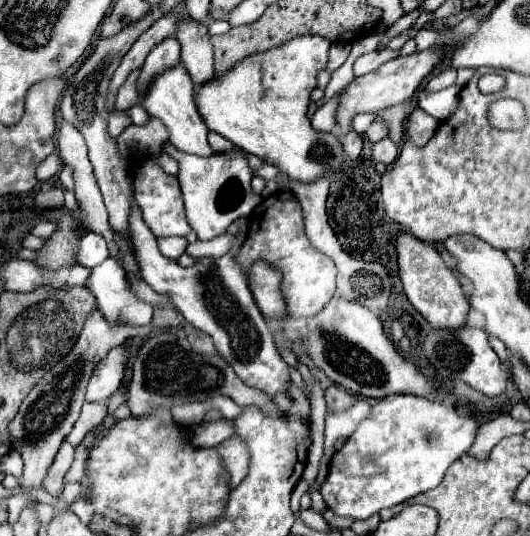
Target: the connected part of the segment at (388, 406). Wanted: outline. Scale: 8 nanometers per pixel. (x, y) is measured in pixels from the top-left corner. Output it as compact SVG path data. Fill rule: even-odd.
M388 395L372 405L372 415L364 419L352 433L352 437L346 439L342 449L334 453L328 477L320 487L320 493L328 509L332 509L336 515L346 515L352 519L368 519L370 515L378 513L384 507L392 507L396 503L402 503L410 497L416 497L418 493L436 487L444 479L448 467L456 459L460 459L460 455L468 451L468 447L472 447L478 429L480 429L478 417L464 415L454 405L442 401L430 401L416 395ZM406 447L408 447L408 459L396 459L398 453L406 453Z

